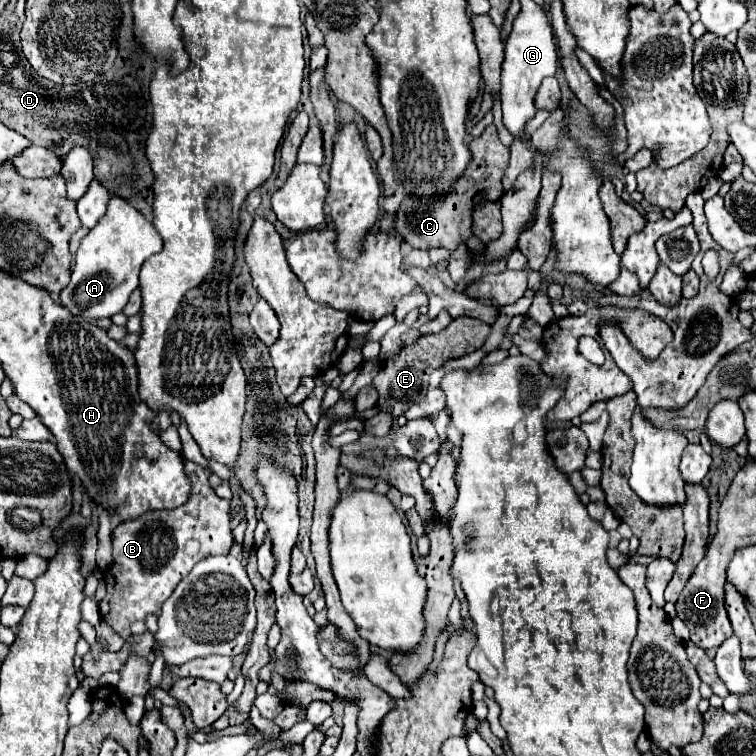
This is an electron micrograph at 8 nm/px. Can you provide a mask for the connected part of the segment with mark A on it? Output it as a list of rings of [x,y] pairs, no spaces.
[[[110,197],[108,211],[98,225],[82,239],[70,283],[60,291],[60,303],[76,317],[86,321],[98,321],[120,313],[128,303],[130,293],[138,287],[138,273],[142,263],[162,249],[162,237],[154,225],[144,219],[122,197]]]

